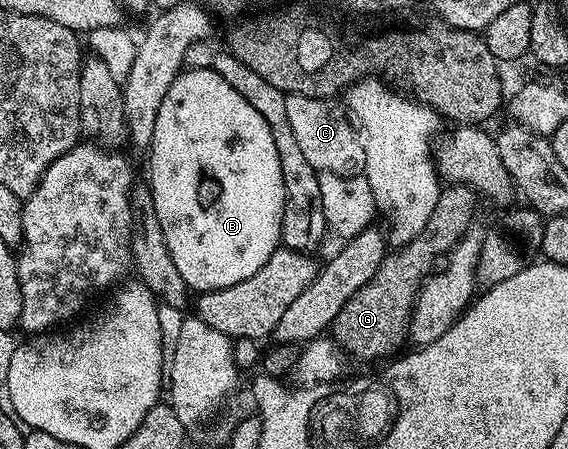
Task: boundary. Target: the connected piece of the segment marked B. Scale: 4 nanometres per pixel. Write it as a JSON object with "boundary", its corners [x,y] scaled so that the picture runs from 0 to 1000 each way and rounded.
{"boundary":[[[371,151],[327,154],[296,189],[282,252],[275,252],[275,287],[261,330],[264,410],[261,423],[271,481],[282,492],[296,563],[324,617],[336,650],[379,648],[415,635],[479,572],[496,539],[500,474],[500,394],[493,385],[493,350],[472,269]]]}

